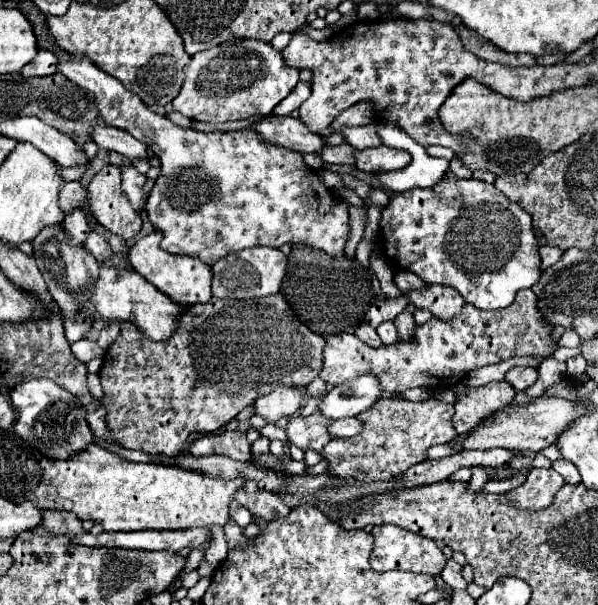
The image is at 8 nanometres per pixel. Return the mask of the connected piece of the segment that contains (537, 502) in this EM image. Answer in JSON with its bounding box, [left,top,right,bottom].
[508,469,564,509]

